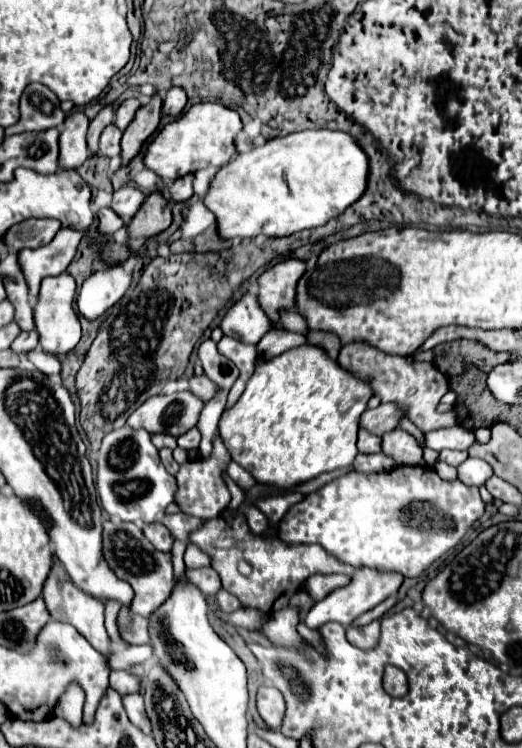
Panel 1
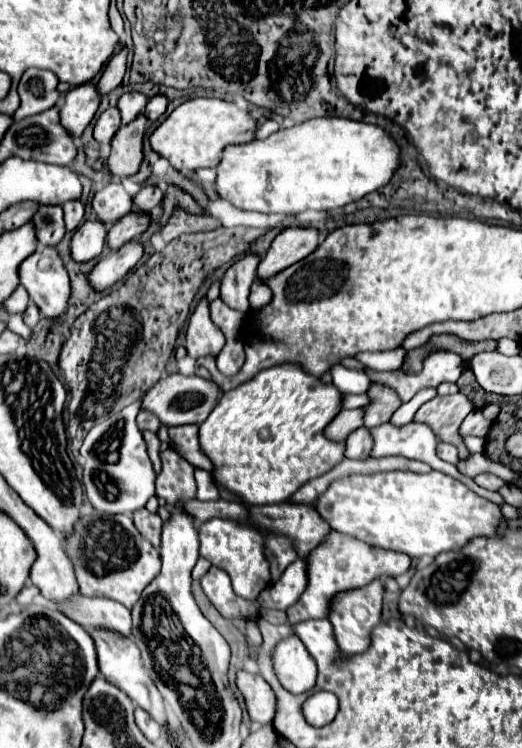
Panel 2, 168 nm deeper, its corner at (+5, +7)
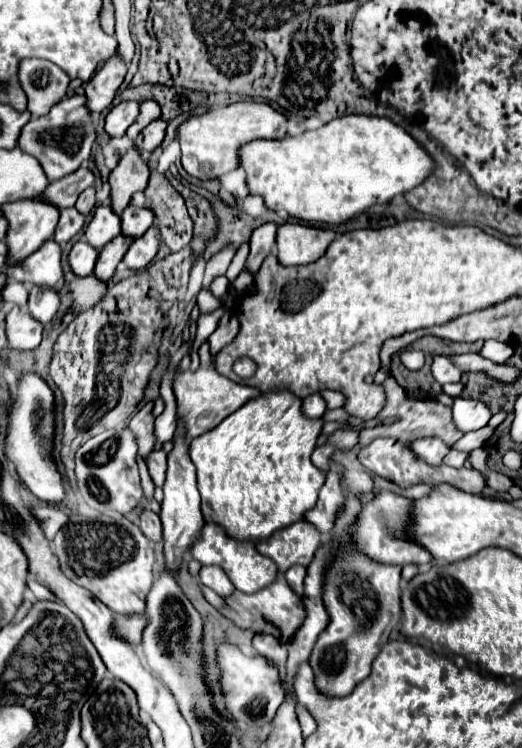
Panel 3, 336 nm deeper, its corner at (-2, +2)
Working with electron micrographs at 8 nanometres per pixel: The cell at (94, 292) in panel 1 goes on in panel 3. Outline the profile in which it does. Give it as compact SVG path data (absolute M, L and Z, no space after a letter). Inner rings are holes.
M151 227L151 231L147 231L145 235L141 235L133 241L133 245L129 247L129 251L123 257L123 261L129 269L139 271L139 269L145 269L153 261L153 257L157 255L155 233L157 233L157 229Z

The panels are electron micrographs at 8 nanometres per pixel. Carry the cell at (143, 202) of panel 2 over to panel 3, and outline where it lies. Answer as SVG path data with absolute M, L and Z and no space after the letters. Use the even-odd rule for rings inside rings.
M133 203L121 213L123 219L123 235L129 237L141 237L153 223L155 223L155 213L147 207L135 207Z

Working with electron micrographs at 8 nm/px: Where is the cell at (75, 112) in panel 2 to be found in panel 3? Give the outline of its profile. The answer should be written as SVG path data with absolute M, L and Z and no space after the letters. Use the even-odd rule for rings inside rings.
M113 55L111 59L107 59L103 69L91 77L91 81L85 87L87 109L91 113L101 113L111 105L119 85L125 79L125 73L127 73L125 63L119 63L119 57Z

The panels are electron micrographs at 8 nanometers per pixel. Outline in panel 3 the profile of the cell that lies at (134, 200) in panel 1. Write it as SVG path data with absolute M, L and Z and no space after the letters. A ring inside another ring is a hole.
M99 205L93 213L91 223L85 229L85 239L93 247L101 249L119 233L121 233L121 215L115 213L111 205Z

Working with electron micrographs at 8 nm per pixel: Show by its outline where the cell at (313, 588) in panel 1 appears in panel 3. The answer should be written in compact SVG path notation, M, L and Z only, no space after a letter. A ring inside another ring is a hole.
M295 565L295 567L285 571L285 579L297 595L303 595L303 577L305 577L305 567L303 565Z

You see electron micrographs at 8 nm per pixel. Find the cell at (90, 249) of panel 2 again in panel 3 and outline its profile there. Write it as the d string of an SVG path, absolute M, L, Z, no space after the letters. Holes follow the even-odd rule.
M77 241L69 253L69 265L75 275L91 275L99 259L99 249L91 247L87 241Z

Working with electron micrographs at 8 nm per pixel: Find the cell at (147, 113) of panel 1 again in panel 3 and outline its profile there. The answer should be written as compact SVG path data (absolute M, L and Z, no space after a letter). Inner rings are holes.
M131 147L109 175L111 207L115 207L115 211L121 213L129 205L131 195L147 187L147 179L149 179L149 163L141 157L137 147Z

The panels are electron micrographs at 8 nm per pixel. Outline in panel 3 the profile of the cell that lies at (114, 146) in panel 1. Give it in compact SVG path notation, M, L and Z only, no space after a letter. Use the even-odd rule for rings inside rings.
M123 101L115 105L109 115L105 117L105 131L109 137L123 137L129 125L135 121L139 113L139 103L137 101Z

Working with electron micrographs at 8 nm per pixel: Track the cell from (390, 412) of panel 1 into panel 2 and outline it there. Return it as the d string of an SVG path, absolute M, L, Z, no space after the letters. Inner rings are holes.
M340 410L340 414L336 414L336 418L332 418L332 422L324 428L324 436L340 442L344 440L350 432L358 430L362 426L362 410Z

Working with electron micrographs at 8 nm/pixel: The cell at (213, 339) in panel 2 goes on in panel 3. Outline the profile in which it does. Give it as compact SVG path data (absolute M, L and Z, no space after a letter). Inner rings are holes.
M227 247L225 251L217 253L213 259L209 259L209 261L207 261L205 277L203 277L203 289L209 289L215 277L225 275L225 271L227 271L227 267L229 267L229 263L231 263L231 259L233 259L233 255L235 255L233 251L235 251L233 247Z

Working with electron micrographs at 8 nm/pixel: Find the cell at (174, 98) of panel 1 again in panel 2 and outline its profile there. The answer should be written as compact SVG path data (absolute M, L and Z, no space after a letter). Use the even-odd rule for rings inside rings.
M158 94L158 96L150 98L150 102L146 104L146 108L144 108L142 114L144 114L150 122L154 122L154 120L158 120L158 118L164 114L166 106L168 106L168 98L162 96L162 94Z

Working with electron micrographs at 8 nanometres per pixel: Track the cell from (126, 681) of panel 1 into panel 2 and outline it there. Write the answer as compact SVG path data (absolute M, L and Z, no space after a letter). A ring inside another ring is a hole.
M94 628L94 630L90 630L90 634L92 634L92 640L96 644L100 674L108 682L112 682L114 686L124 690L136 706L146 710L156 722L160 722L162 728L166 728L168 726L168 714L166 714L164 700L162 700L160 692L156 690L156 684L152 682L152 678L148 678L148 674L146 674L146 670L142 666L140 650L134 646L134 642L128 636L122 636L118 632L114 632L114 630L108 630L108 628Z

